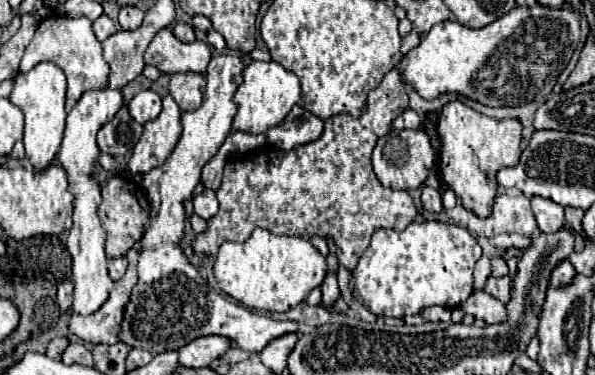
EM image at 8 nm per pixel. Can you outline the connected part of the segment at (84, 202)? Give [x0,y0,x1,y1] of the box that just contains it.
[58,88,122,316]

